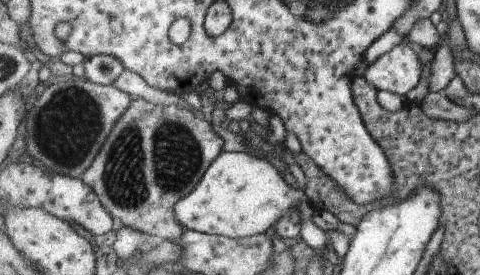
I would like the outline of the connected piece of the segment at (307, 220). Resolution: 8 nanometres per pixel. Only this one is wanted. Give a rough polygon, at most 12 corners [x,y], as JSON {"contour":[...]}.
{"contour":[[223,152],[176,203],[186,229],[233,239],[296,208],[324,250],[307,192],[265,158]]}

